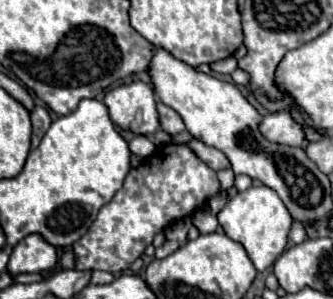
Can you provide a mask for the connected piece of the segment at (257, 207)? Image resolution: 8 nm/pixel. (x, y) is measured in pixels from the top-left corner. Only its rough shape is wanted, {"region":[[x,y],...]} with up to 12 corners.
{"region":[[253,185],[217,213],[257,271],[283,253],[293,223],[279,195]]}

